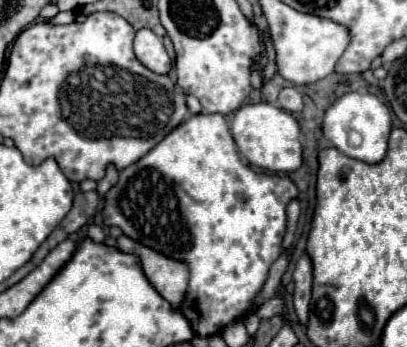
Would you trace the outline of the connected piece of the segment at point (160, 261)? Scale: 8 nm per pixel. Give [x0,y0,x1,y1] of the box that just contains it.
[115,235,189,307]

